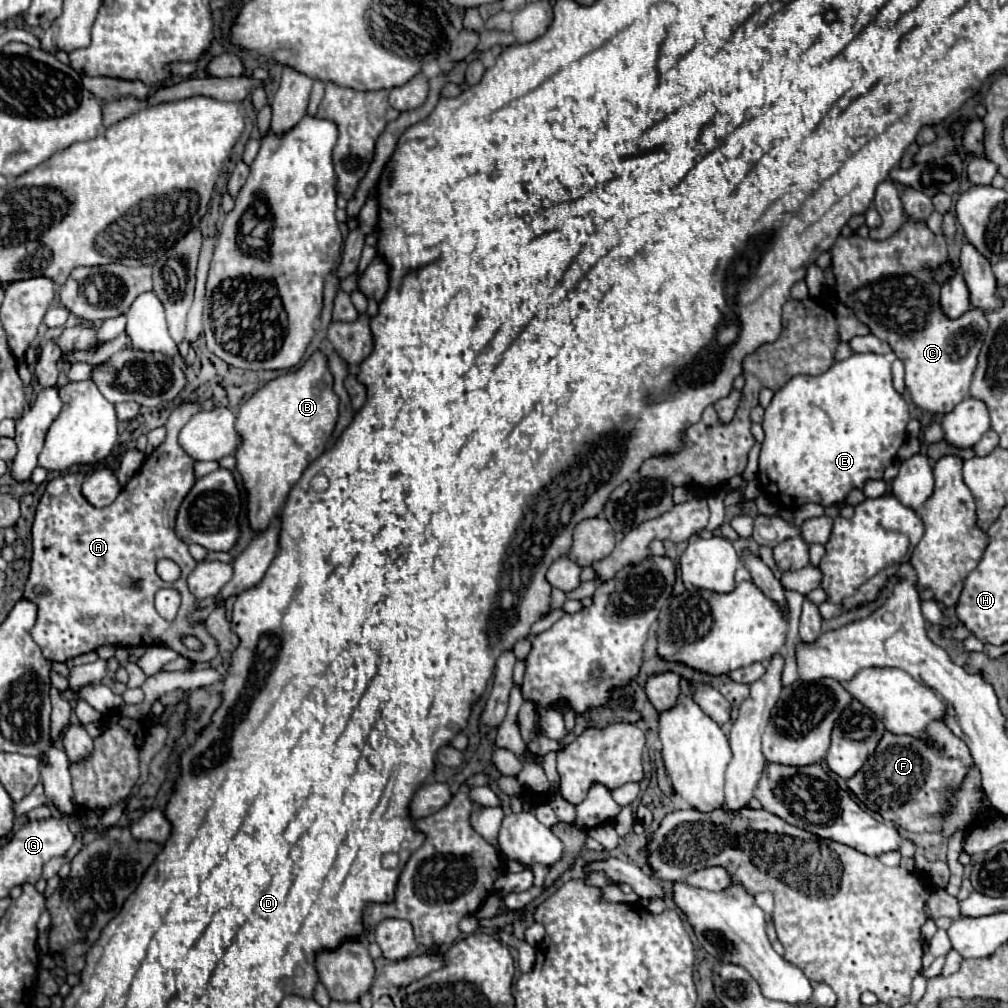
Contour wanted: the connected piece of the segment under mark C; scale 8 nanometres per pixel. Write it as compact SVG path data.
M906 221L892 237L884 241L862 239L858 235L838 237L832 253L832 269L838 279L834 293L840 303L852 307L856 317L866 323L876 337L890 343L896 357L906 367L906 389L916 407L926 409L930 413L950 413L960 401L968 399L970 381L974 375L974 367L978 361L978 351L982 347L982 339L986 335L986 315L984 311L970 309L958 319L946 319L940 309L940 285L934 283L930 271L924 265L936 267L948 261L946 241L942 235L934 235L924 221Z

